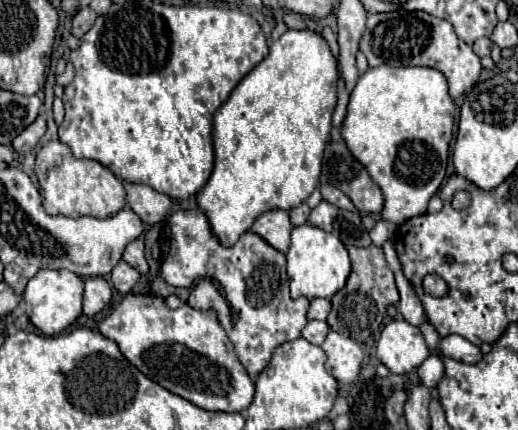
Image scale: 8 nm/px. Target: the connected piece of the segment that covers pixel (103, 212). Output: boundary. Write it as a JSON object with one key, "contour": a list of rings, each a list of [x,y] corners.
{"contour":[[[48,141],[36,155],[36,177],[42,189],[42,197],[46,193],[46,213],[50,215],[68,215],[68,217],[96,217],[96,219],[106,219],[106,217],[114,217],[118,211],[124,209],[126,205],[126,191],[122,181],[104,165],[100,165],[98,161],[92,159],[78,159],[72,155],[70,147],[60,143],[60,141]]]}

